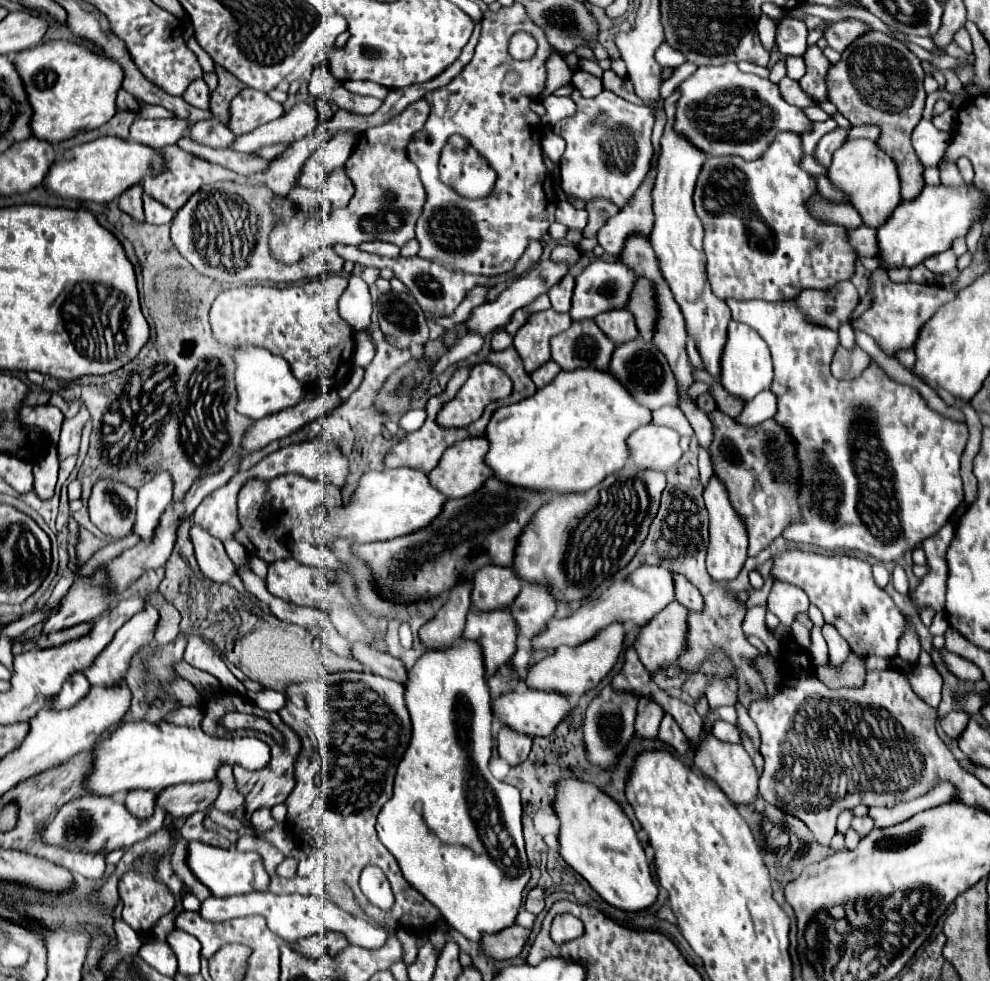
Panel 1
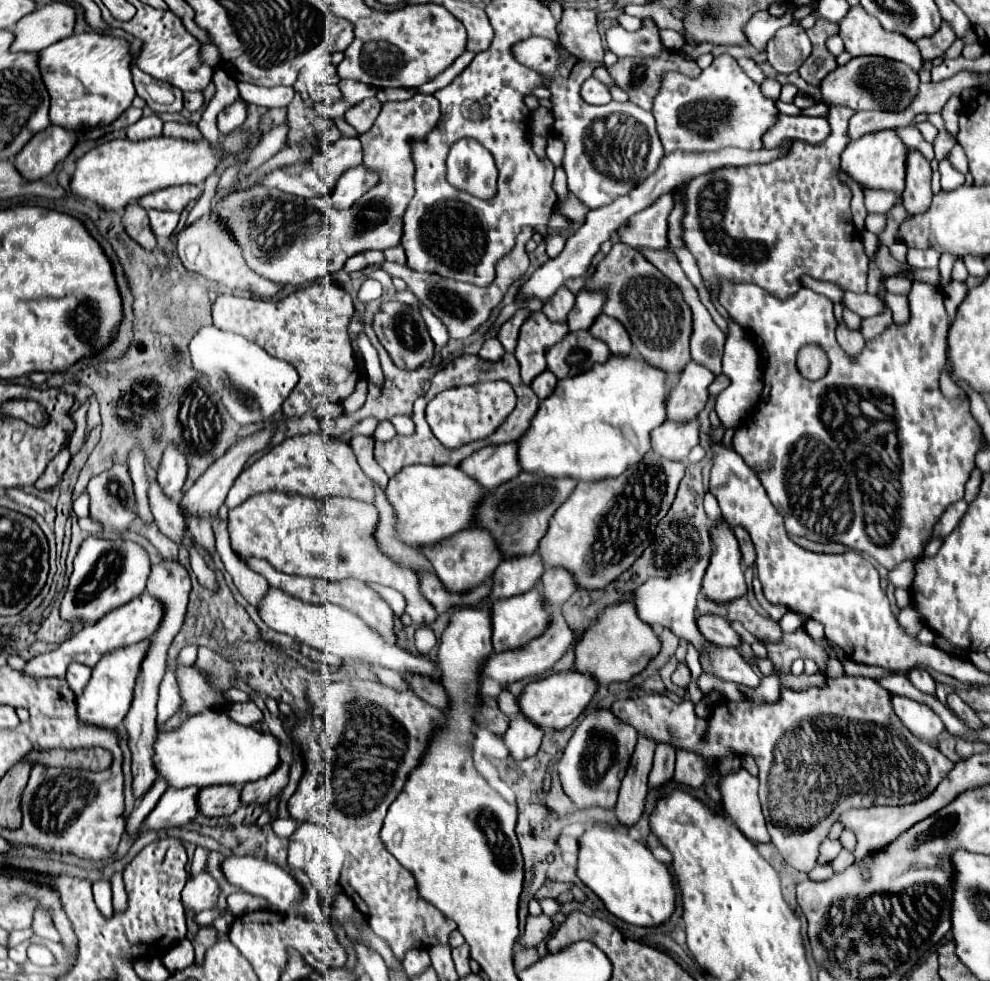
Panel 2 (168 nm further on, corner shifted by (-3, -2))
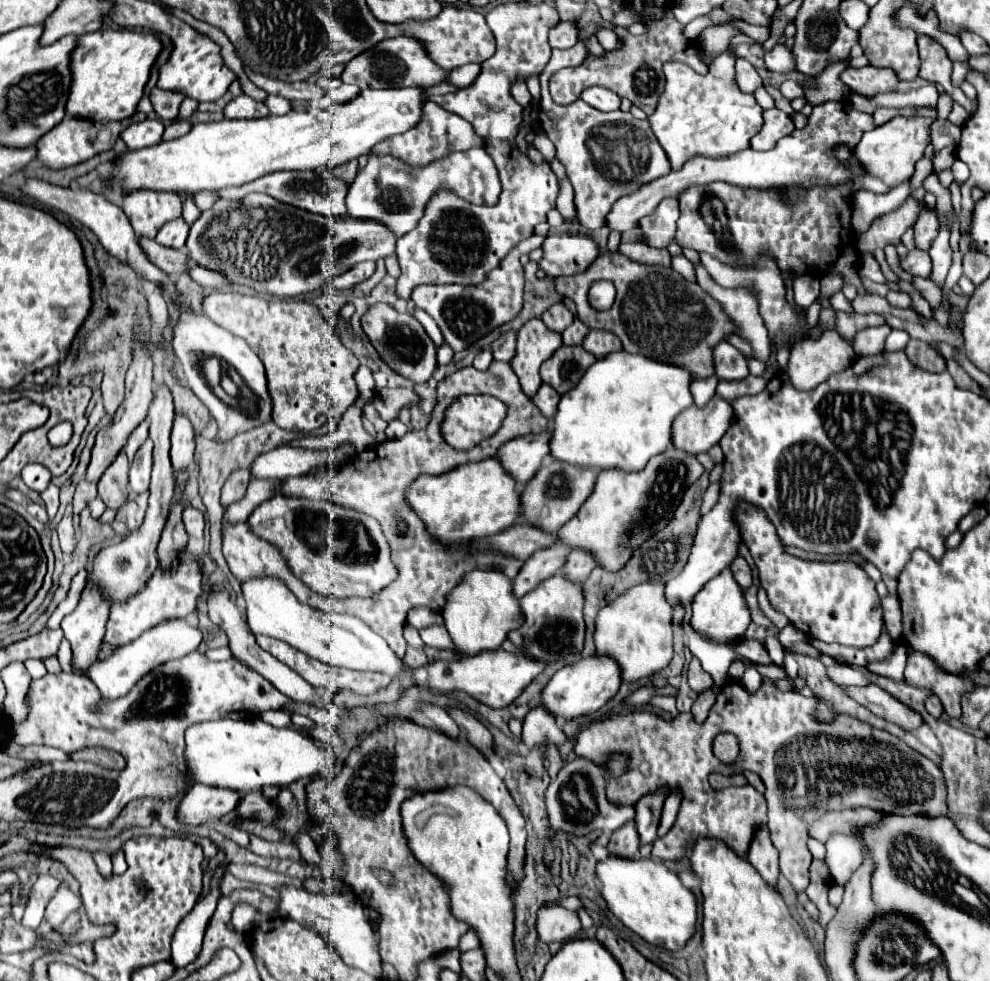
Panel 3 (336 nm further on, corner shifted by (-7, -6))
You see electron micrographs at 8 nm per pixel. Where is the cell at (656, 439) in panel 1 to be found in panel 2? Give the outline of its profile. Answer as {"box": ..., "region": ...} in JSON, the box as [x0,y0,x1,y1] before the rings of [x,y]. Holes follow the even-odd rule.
{"box":[651,421,699,461],"region":[[[665,421],[651,433],[651,449],[669,461],[687,461],[691,447],[699,443],[697,421]]]}

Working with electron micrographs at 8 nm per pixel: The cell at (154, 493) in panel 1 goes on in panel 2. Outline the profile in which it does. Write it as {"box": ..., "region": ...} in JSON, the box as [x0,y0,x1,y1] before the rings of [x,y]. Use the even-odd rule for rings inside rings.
{"box":[157,447,187,499],"region":[[[167,447],[165,455],[163,455],[163,461],[161,461],[161,469],[157,471],[159,487],[171,499],[173,495],[181,493],[185,477],[187,477],[185,455],[181,455],[175,447]]]}

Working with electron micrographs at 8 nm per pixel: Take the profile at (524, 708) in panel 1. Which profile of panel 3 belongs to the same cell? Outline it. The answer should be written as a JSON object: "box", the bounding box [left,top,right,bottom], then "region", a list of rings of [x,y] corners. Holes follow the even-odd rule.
{"box":[543,655,621,719],"region":[[[593,655],[593,657],[579,659],[577,663],[559,669],[543,691],[543,703],[555,717],[575,719],[587,713],[595,713],[603,705],[607,705],[609,699],[615,697],[615,693],[619,691],[619,685],[621,685],[619,665],[611,661],[611,657]]]}

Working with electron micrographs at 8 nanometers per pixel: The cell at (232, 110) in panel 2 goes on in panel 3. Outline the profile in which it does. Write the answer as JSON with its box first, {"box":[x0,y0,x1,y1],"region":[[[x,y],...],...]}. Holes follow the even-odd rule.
{"box":[225,95,269,119],"region":[[[239,95],[225,107],[227,119],[257,119],[269,115],[269,109],[265,103],[257,103],[249,95]]]}

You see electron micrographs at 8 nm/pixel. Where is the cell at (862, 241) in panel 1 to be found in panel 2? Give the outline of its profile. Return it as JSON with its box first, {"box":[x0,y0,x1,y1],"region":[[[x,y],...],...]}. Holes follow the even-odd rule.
{"box":[875,245,907,275],"region":[[[879,245],[877,247],[877,251],[875,251],[875,265],[881,269],[881,273],[883,275],[897,275],[897,273],[903,273],[903,275],[907,275],[907,267],[903,269],[893,257],[891,257],[891,253],[889,253],[889,247],[885,247],[885,245]]]}

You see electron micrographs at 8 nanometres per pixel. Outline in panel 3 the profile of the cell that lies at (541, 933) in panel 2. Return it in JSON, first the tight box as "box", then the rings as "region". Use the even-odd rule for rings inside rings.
{"box":[537,905,581,943],"region":[[[549,905],[543,907],[537,915],[537,931],[539,939],[545,943],[567,941],[571,937],[577,937],[581,931],[581,921],[577,911],[569,911],[561,905]]]}

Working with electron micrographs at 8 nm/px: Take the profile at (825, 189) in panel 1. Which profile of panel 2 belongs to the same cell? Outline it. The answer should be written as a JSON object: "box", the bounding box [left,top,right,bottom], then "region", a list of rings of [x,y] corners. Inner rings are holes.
{"box":[865,213,886,234],"region":[[[868,213],[865,219],[865,229],[876,234],[881,234],[885,228],[886,218],[883,214]]]}

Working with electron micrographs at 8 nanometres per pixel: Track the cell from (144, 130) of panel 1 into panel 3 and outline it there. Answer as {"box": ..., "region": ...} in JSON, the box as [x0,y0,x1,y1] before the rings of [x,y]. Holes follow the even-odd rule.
{"box":[121,119,163,151],"region":[[[145,119],[145,121],[129,125],[121,133],[121,139],[125,141],[127,149],[133,151],[133,149],[151,147],[151,145],[161,143],[163,141],[161,135],[163,135],[163,123],[159,119]]]}

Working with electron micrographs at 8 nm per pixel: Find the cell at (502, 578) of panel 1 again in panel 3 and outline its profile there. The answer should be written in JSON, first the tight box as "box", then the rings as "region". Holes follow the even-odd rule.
{"box":[513,543,571,597],"region":[[[555,543],[547,549],[535,551],[523,563],[519,575],[513,579],[515,595],[523,597],[525,593],[533,591],[541,581],[553,577],[565,565],[565,557],[569,555],[569,551],[571,551],[571,547],[565,543]]]}

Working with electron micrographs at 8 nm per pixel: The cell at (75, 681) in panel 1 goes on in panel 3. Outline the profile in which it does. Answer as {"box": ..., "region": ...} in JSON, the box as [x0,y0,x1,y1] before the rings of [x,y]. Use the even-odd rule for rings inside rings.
{"box":[61,581,109,669],"region":[[[89,581],[77,609],[61,623],[65,639],[71,641],[73,663],[77,669],[87,669],[95,663],[97,649],[105,635],[107,619],[109,601],[103,597],[99,585]]]}

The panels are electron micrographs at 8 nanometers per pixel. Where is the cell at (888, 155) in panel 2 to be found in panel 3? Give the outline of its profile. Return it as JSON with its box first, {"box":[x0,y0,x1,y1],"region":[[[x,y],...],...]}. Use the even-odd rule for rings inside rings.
{"box":[855,115,935,187],"region":[[[897,115],[885,125],[879,125],[873,131],[867,131],[859,141],[859,145],[855,147],[855,157],[861,161],[863,169],[869,175],[879,177],[889,187],[895,187],[913,175],[915,163],[923,157],[925,147],[931,143],[929,127],[933,121],[935,119],[923,117],[923,115],[911,115],[911,117]]]}

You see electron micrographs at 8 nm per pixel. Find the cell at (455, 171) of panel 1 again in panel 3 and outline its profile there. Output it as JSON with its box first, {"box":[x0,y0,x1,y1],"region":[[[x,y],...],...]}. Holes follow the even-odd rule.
{"box":[347,149,501,237],"region":[[[485,149],[451,153],[431,165],[411,167],[389,155],[369,155],[369,163],[357,173],[347,193],[347,211],[355,219],[381,221],[395,237],[403,237],[417,227],[425,205],[439,191],[447,189],[473,205],[495,205],[501,193],[501,181],[493,159]]]}

